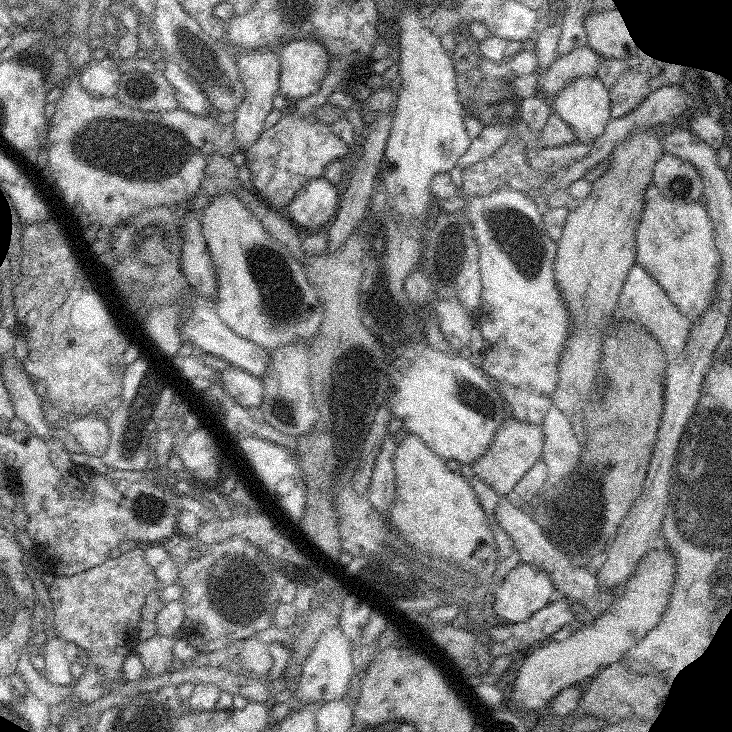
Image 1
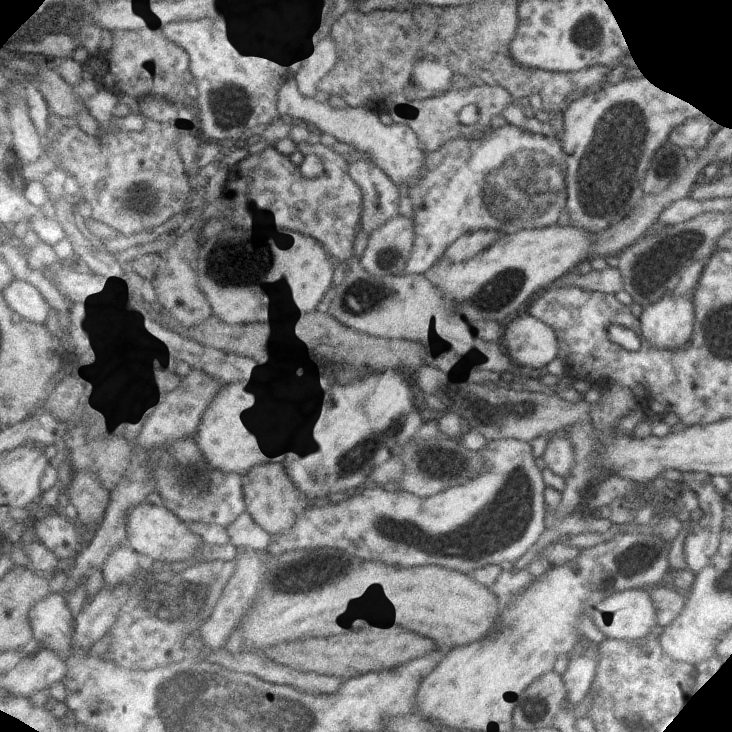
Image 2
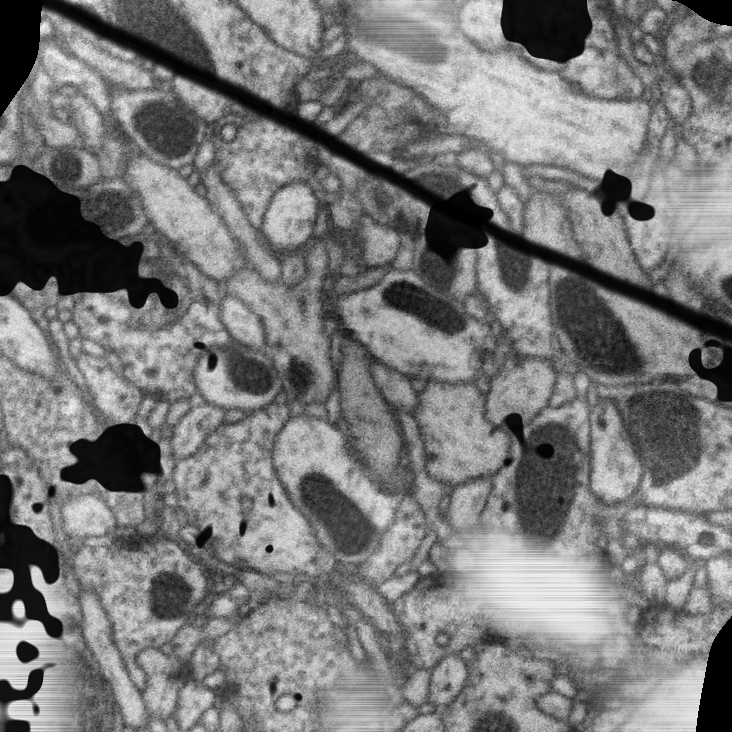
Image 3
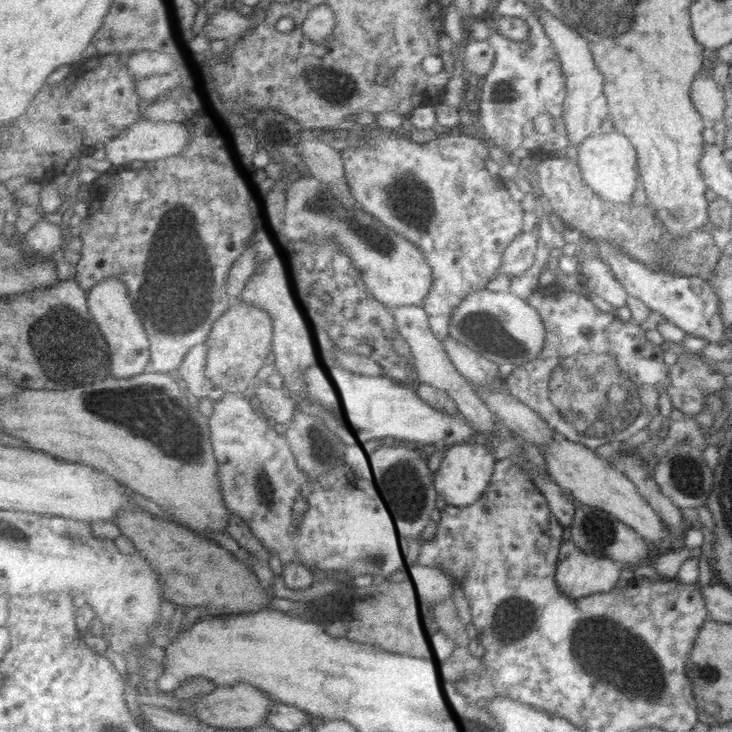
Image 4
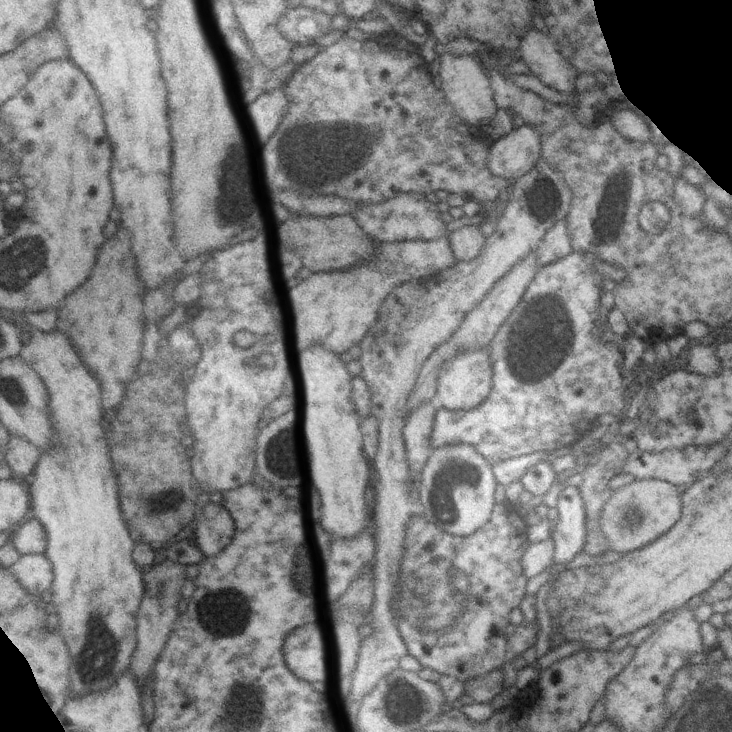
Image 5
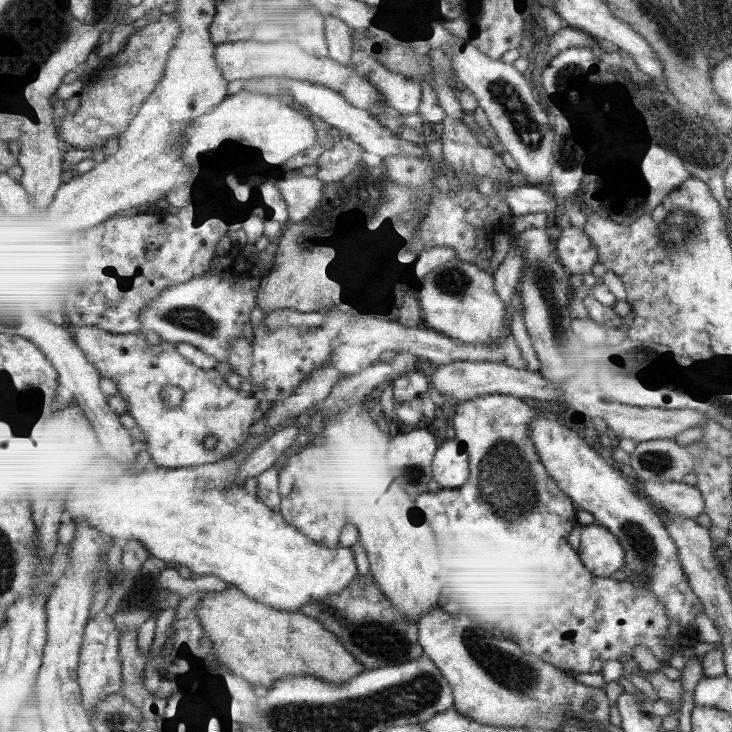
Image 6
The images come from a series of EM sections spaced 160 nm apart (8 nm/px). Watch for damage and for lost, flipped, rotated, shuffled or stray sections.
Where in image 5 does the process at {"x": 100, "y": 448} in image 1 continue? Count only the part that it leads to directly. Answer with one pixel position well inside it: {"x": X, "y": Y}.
{"x": 642, "y": 511}

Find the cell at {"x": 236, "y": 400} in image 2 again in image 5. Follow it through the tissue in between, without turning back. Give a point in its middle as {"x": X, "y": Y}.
{"x": 335, "y": 310}

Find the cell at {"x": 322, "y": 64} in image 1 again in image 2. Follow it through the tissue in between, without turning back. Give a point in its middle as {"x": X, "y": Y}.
{"x": 669, "y": 323}

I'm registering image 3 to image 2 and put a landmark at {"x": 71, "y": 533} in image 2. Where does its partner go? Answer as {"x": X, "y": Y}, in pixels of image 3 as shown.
{"x": 640, "y": 563}

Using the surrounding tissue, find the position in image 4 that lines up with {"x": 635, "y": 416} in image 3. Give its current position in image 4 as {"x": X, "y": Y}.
{"x": 106, "y": 352}

